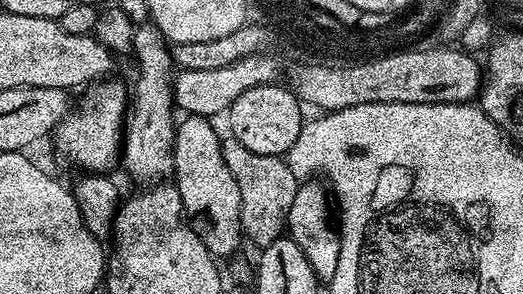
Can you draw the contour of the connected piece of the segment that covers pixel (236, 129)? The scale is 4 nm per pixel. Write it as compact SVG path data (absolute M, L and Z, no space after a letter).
M270 85L267 87L252 87L243 93L227 112L232 138L238 139L251 153L284 156L295 145L295 137L299 137L303 126L301 119L303 104L288 86Z

